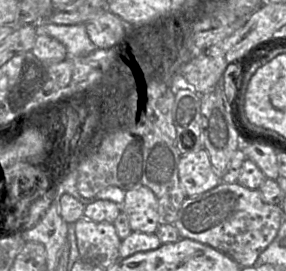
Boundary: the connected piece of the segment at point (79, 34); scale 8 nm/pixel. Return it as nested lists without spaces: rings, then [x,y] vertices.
[[[37,23],[36,33],[37,36],[46,35],[57,39],[65,46],[68,57],[85,56],[97,49],[87,34],[85,23],[75,25]]]

